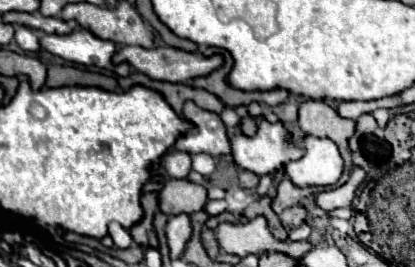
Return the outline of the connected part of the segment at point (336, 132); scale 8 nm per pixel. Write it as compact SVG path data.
M304 101L298 111L298 125L306 135L330 137L334 143L340 143L340 151L344 159L344 173L340 179L340 185L342 185L352 171L348 137L354 133L354 121L340 117L324 101Z

